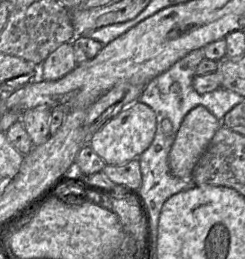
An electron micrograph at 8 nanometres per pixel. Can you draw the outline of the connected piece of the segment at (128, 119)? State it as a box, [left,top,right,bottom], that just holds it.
[89,101,156,165]

